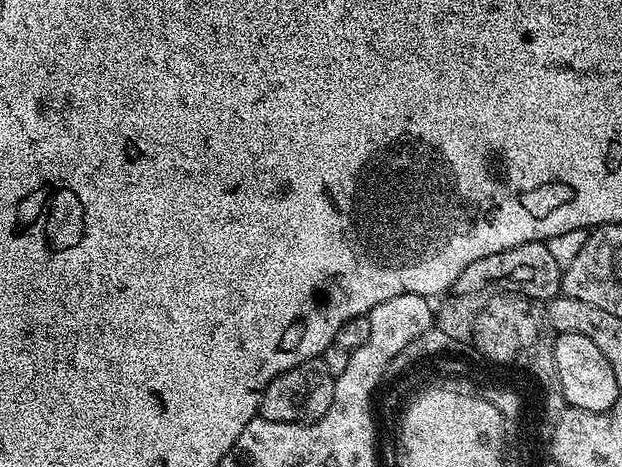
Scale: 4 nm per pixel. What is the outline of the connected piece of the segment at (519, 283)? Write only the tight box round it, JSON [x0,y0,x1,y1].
[453,242,564,300]

